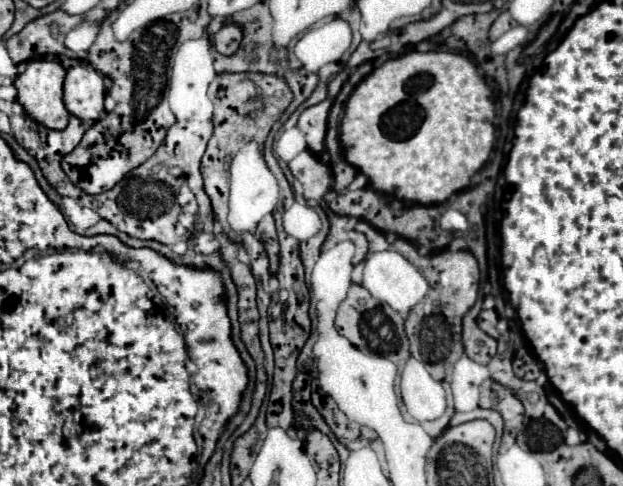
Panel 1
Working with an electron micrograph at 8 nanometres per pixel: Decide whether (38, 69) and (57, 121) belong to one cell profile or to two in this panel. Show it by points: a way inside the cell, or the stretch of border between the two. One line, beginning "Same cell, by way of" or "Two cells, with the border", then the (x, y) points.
Same cell, by way of (43, 97)

